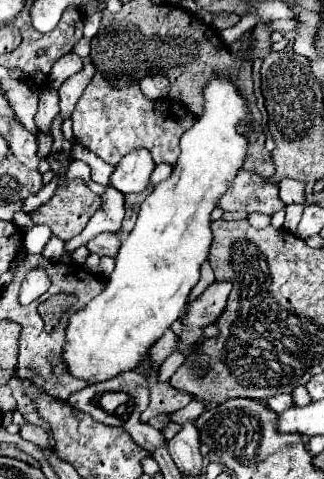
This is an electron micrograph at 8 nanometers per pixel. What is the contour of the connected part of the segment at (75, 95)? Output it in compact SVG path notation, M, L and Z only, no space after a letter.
M85 58L83 60L83 70L79 70L73 76L69 76L59 86L59 98L61 98L61 114L63 114L63 118L67 118L75 110L75 104L81 98L87 82L93 78L93 74L95 74L95 66L93 66L93 62L89 62L89 58Z

